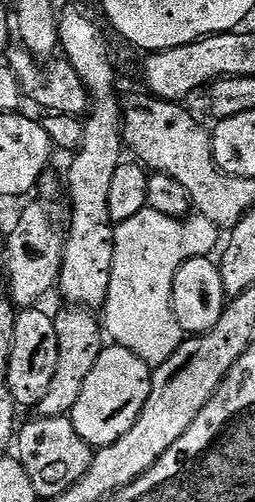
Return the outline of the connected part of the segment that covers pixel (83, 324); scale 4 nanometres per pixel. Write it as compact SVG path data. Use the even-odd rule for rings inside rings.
M65 306L61 313L53 316L55 335L59 338L59 366L55 366L55 378L51 378L51 387L43 400L36 406L38 417L69 416L75 402L79 402L79 393L83 390L83 382L91 370L95 370L95 362L99 362L99 354L103 347L103 324L97 320L92 311L80 306Z

